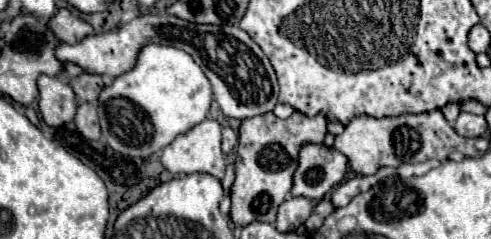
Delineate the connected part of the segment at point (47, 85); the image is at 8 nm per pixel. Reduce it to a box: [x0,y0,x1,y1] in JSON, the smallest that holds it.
[38,76,76,126]

